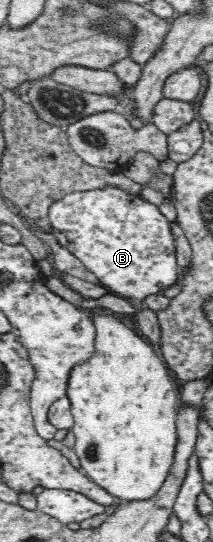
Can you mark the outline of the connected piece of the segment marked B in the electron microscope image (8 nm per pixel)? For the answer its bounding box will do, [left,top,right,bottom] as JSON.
[48,186,181,301]

